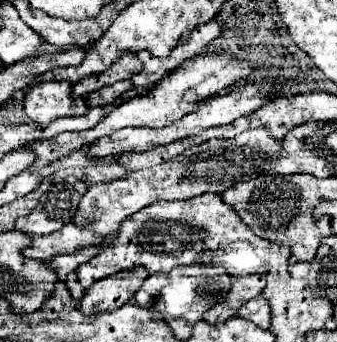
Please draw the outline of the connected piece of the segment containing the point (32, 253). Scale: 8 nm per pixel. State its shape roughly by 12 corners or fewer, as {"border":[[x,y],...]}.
{"border":[[74,223],[48,235],[30,235],[24,257],[50,259],[98,243]]}

